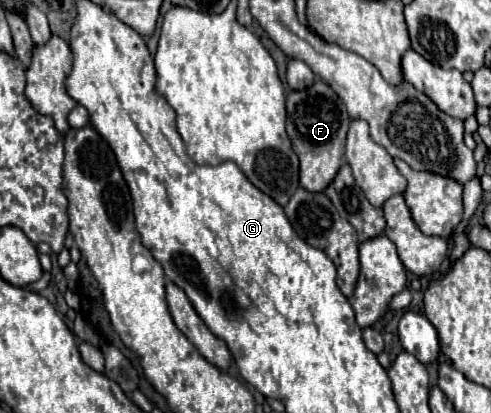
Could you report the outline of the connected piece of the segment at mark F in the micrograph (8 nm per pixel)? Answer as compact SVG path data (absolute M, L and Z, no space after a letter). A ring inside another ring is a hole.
M316 81L304 91L290 91L286 97L286 109L286 133L292 141L294 153L300 159L300 185L310 193L322 193L344 163L344 143L350 127L346 107L324 81Z

